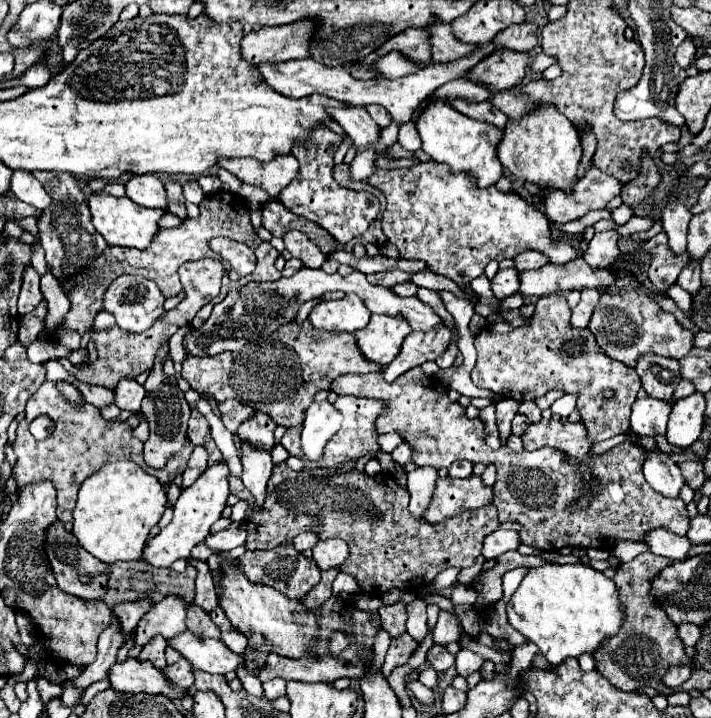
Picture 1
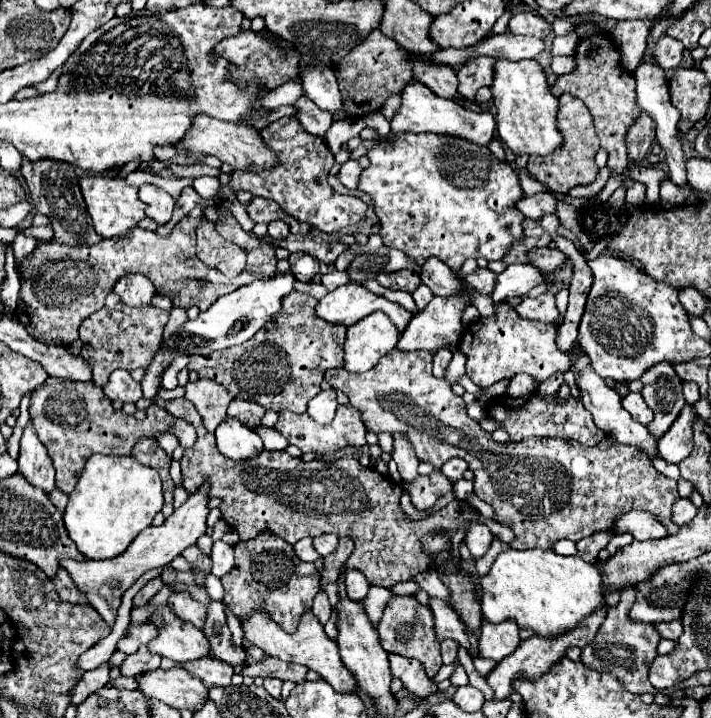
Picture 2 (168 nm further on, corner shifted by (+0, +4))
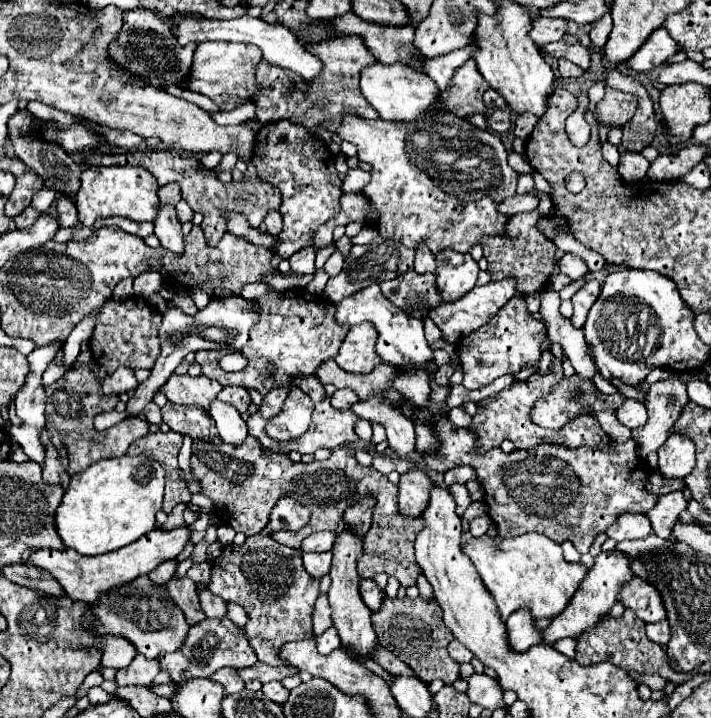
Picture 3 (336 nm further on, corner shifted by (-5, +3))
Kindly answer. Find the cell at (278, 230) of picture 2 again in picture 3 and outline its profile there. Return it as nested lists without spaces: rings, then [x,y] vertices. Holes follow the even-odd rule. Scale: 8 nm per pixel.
[[[270,210],[266,214],[266,218],[264,218],[264,224],[268,226],[268,232],[272,236],[276,236],[280,232],[280,228],[282,228],[282,216],[280,216],[280,212],[278,210]]]

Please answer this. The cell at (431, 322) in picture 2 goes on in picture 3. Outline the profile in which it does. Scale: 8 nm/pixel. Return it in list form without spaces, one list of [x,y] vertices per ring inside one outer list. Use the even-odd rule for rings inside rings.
[[[450,248],[436,254],[438,290],[446,302],[454,302],[468,294],[478,278],[478,264],[470,254],[450,252]]]

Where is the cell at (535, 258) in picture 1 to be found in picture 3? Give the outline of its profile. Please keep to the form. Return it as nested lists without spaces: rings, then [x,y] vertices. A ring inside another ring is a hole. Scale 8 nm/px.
[[[564,254],[564,258],[560,260],[560,272],[570,276],[572,280],[578,280],[578,278],[584,278],[590,272],[590,268],[586,266],[586,262],[580,256]]]

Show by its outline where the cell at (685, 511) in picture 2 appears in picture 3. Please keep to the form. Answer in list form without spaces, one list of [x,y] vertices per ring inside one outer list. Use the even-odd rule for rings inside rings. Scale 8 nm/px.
[[[670,492],[664,496],[658,496],[658,504],[646,514],[652,522],[654,534],[660,538],[668,538],[668,532],[678,520],[678,514],[686,508],[686,500],[682,492]]]

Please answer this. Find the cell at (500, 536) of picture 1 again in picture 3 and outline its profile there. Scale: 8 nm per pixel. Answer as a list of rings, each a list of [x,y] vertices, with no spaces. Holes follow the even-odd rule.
[[[478,516],[478,518],[470,520],[470,534],[472,536],[482,536],[482,534],[486,534],[488,528],[490,528],[490,518],[488,516]]]

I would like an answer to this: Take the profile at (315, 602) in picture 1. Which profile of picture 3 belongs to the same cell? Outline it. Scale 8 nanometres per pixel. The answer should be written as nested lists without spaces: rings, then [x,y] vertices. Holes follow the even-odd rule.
[[[364,496],[358,502],[352,504],[350,510],[344,512],[344,524],[356,532],[358,536],[364,536],[370,528],[370,520],[372,520],[372,510],[374,510],[376,500],[372,496]]]

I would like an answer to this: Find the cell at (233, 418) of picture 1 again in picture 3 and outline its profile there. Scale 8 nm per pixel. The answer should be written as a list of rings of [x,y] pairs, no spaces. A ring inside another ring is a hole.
[[[172,374],[170,380],[166,380],[166,384],[160,388],[160,392],[170,402],[184,406],[200,406],[200,408],[208,408],[220,390],[222,390],[220,382],[210,380],[206,376],[192,378],[188,374],[184,376]]]

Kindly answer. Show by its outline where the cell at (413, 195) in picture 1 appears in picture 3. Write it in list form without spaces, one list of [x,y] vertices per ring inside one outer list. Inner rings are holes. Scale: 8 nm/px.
[[[450,112],[426,118],[434,120],[398,124],[344,114],[340,122],[324,122],[324,128],[356,144],[358,158],[372,164],[372,182],[364,194],[380,212],[378,232],[382,238],[398,240],[406,248],[426,244],[434,254],[442,248],[468,252],[482,236],[504,234],[508,216],[496,208],[504,198],[516,194],[518,174],[508,166],[506,148],[498,136]],[[458,142],[462,142],[462,154]]]

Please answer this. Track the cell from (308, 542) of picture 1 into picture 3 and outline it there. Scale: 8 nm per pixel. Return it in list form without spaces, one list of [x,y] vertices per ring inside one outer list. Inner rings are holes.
[[[304,552],[304,568],[310,576],[314,578],[322,578],[328,574],[330,570],[330,562],[332,562],[332,552],[322,552],[322,554],[314,554],[314,552]]]

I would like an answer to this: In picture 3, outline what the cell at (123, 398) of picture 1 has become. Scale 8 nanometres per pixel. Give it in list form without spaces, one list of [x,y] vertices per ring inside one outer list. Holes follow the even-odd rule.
[[[118,368],[116,372],[108,374],[102,382],[104,394],[130,394],[138,386],[138,380],[134,378],[134,372],[130,368]]]

